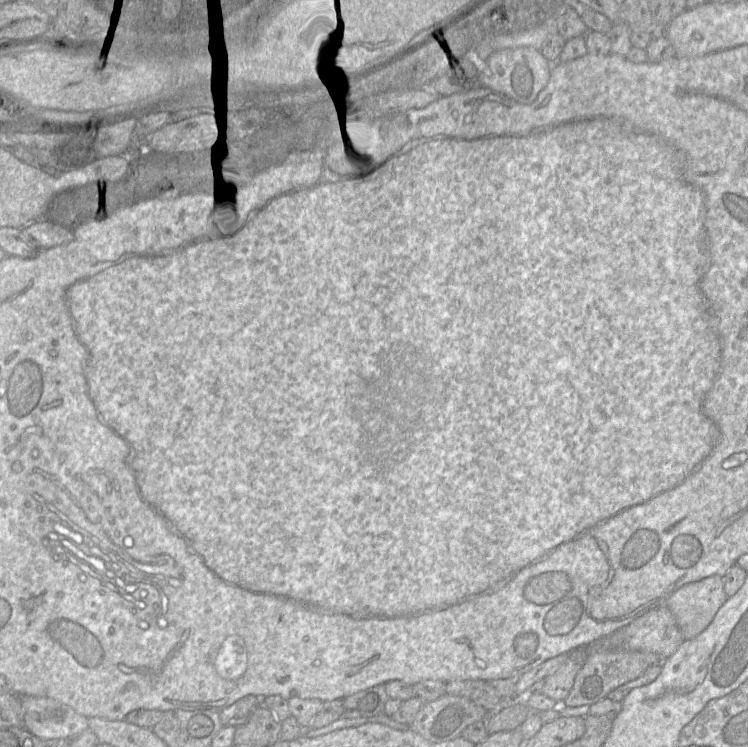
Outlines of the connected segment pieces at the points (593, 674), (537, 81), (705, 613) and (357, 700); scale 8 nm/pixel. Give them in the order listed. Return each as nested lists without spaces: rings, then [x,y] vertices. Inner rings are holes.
[[[595,650],[588,655],[577,673],[574,685],[564,699],[565,705],[574,707],[591,705],[605,697],[616,687],[639,677],[649,666],[659,663],[657,654],[645,651]]]
[[[532,47],[502,49],[492,53],[481,71],[481,86],[496,92],[521,104],[530,104],[536,100],[539,93],[547,86],[553,64],[540,50]]]
[[[712,575],[677,589],[666,601],[685,640],[704,631],[727,600],[723,577]]]
[[[384,684],[359,691],[343,699],[344,713],[341,718],[370,717],[384,713],[389,698]]]

